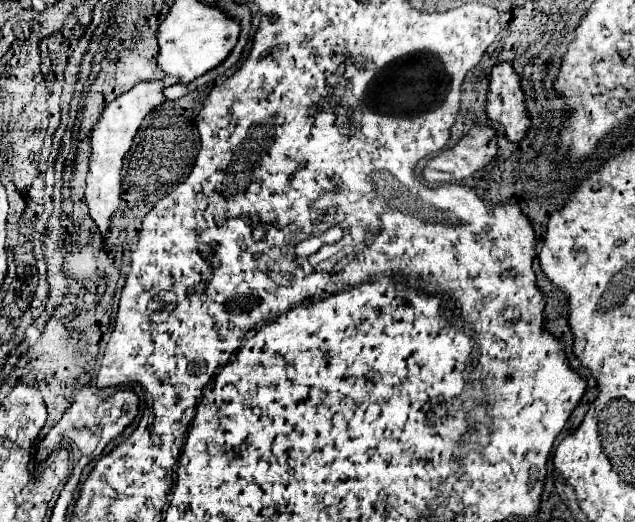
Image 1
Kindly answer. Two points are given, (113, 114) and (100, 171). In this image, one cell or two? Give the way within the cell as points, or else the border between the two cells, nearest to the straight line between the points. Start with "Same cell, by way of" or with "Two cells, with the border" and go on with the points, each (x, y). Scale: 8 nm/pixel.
Same cell, by way of (102, 143)

